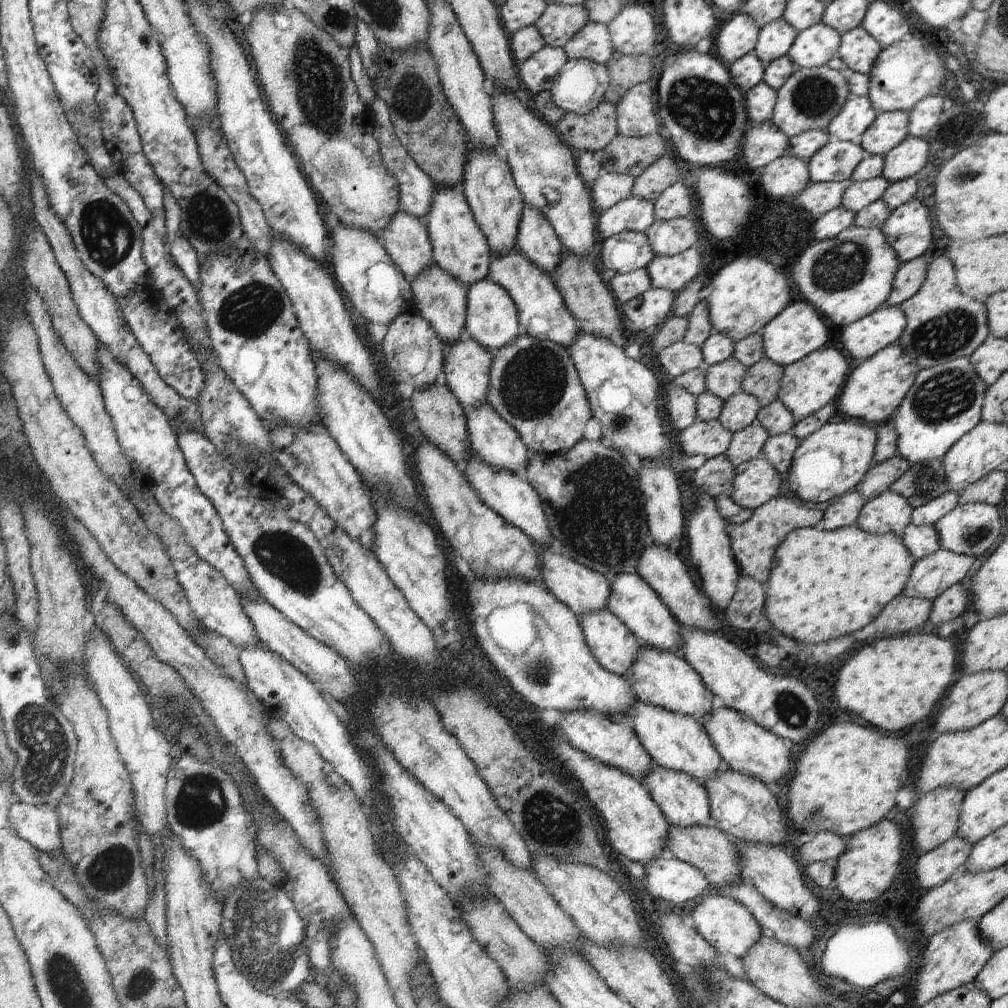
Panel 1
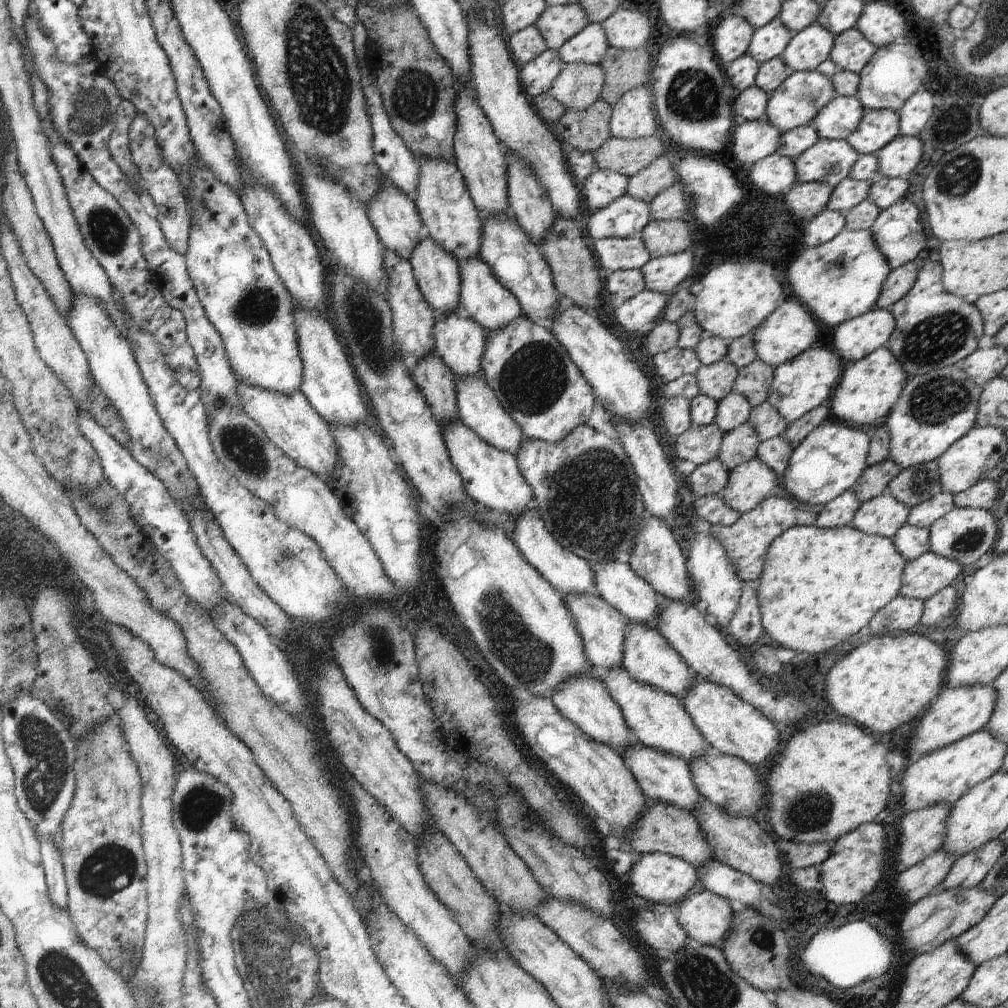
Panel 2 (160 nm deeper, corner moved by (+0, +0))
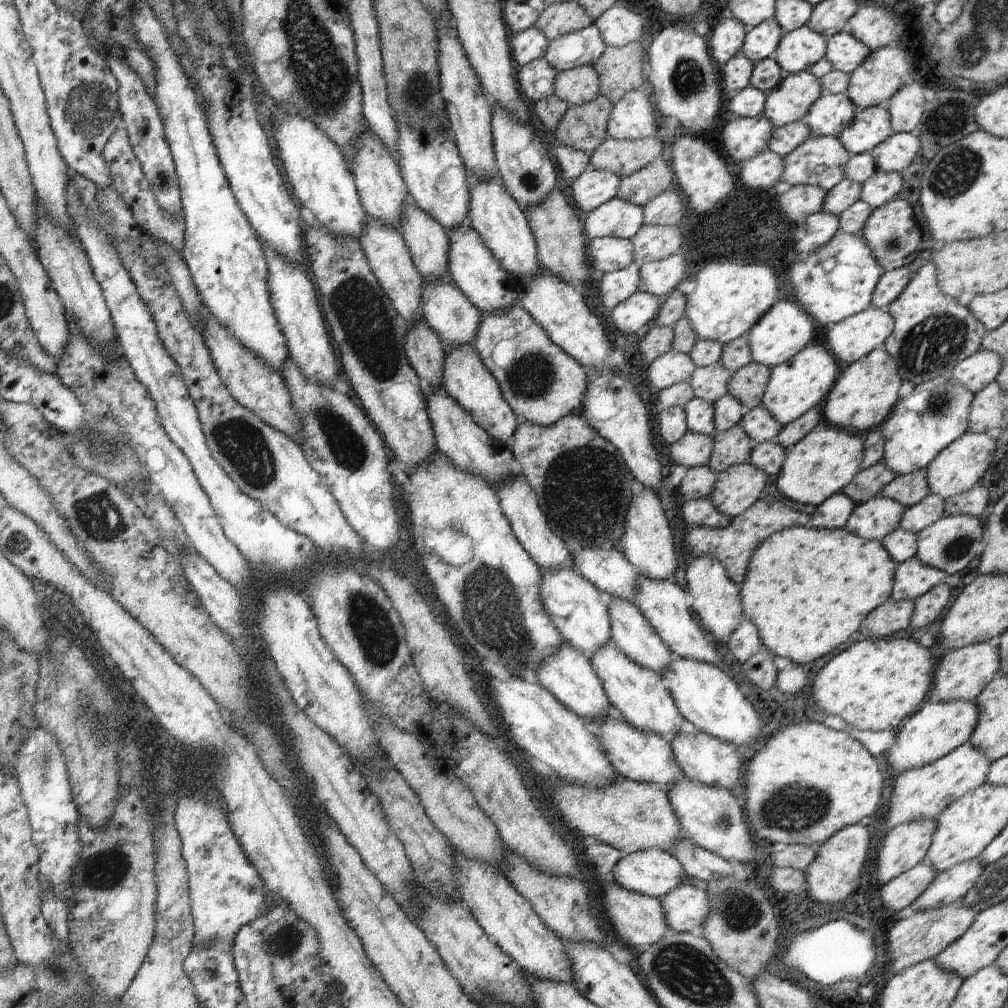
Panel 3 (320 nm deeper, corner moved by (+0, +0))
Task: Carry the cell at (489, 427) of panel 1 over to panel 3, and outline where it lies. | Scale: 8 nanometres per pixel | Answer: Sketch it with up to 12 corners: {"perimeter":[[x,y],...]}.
{"perimeter":[[470,345],[446,347],[442,388],[492,438],[518,416]]}

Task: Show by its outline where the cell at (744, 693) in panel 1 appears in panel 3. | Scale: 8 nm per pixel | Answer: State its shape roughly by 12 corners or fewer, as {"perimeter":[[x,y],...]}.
{"perimeter":[[637,576],[632,598],[678,657],[718,667],[718,643],[693,596],[668,579]]}

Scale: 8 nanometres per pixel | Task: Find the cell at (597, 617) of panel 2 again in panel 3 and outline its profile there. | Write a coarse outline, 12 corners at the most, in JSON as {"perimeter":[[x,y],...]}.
{"perimeter":[[570,567],[541,569],[539,597],[589,658],[612,643],[606,599]]}

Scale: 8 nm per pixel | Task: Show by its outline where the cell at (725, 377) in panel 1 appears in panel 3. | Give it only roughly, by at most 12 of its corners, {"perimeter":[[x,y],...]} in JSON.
{"perimeter":[[720,363],[695,367],[688,384],[714,404],[728,393],[734,371]]}

